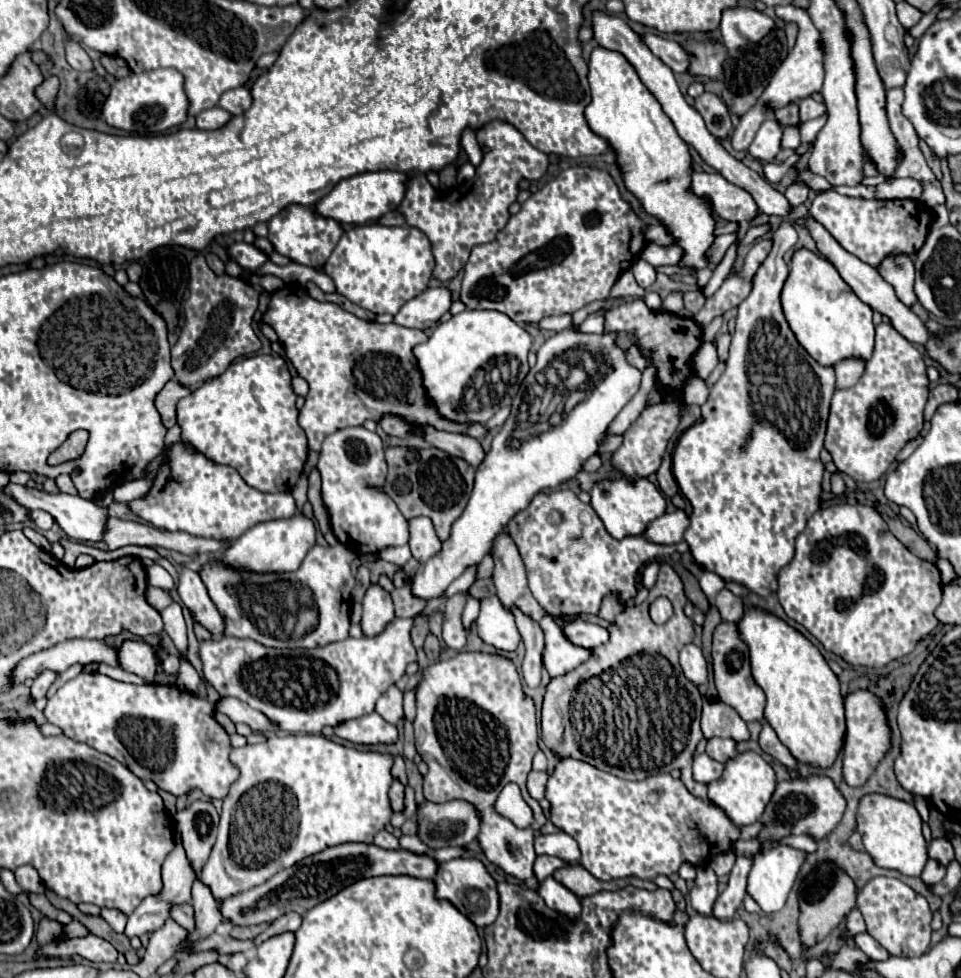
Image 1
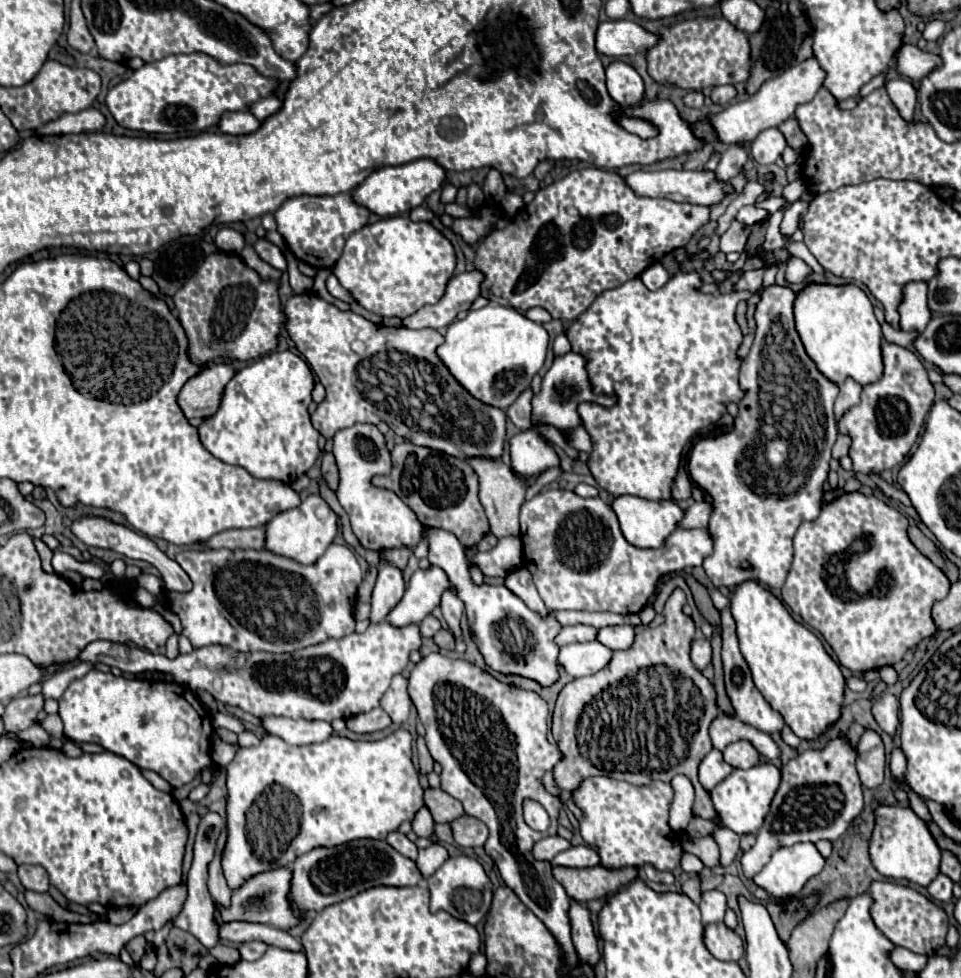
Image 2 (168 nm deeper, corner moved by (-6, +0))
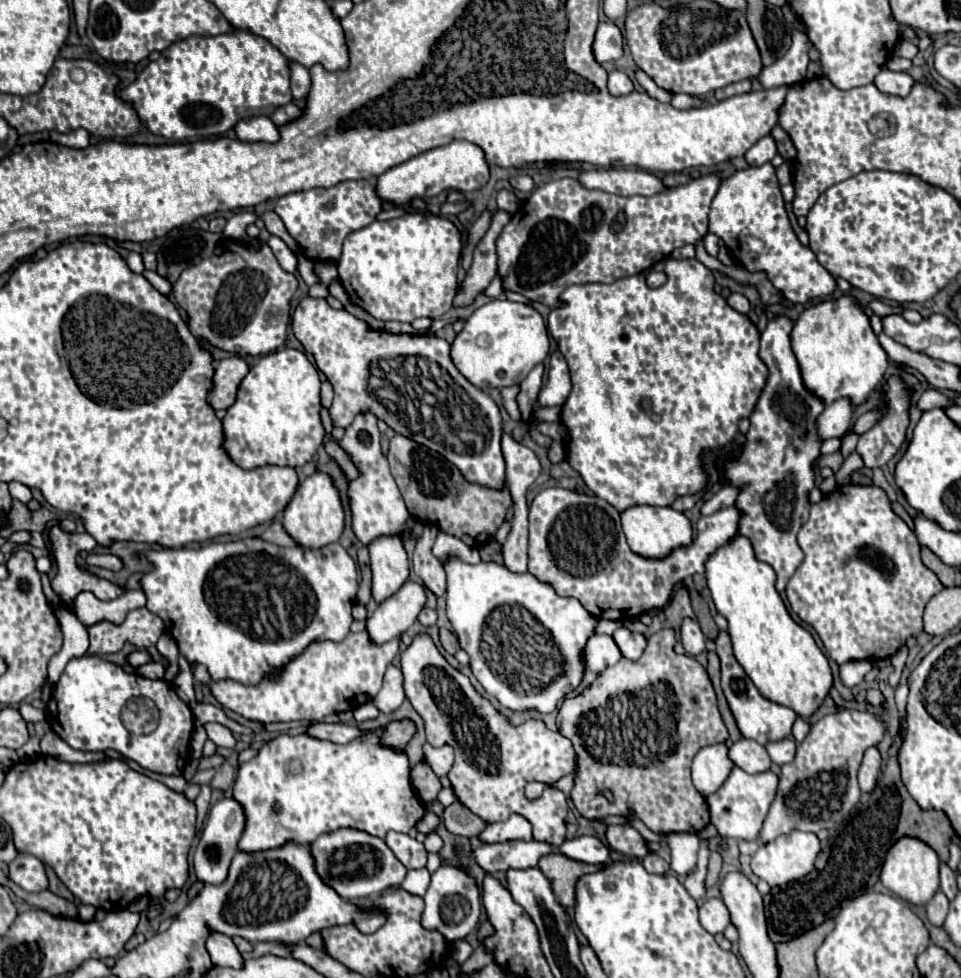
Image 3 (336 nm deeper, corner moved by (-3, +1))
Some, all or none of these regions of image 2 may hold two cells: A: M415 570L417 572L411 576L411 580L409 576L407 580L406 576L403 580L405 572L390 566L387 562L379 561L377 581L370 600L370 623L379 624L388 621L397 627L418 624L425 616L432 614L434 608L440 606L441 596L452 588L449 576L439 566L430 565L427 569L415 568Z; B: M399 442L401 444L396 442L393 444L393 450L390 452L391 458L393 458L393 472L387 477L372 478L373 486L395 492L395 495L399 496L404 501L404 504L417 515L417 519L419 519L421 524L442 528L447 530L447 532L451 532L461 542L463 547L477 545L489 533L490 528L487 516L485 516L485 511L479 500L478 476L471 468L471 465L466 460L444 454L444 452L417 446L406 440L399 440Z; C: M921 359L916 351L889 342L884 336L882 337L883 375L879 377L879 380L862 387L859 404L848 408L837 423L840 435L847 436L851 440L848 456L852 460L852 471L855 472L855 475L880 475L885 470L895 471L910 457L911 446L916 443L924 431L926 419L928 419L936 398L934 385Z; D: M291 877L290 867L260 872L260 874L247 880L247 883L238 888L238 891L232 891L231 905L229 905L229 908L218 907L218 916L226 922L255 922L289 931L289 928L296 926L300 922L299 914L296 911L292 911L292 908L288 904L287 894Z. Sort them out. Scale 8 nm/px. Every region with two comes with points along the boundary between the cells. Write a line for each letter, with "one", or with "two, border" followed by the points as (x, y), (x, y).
A: two, border (407, 580), (403, 595), (388, 612), (386, 620)
B: one
C: one
D: one

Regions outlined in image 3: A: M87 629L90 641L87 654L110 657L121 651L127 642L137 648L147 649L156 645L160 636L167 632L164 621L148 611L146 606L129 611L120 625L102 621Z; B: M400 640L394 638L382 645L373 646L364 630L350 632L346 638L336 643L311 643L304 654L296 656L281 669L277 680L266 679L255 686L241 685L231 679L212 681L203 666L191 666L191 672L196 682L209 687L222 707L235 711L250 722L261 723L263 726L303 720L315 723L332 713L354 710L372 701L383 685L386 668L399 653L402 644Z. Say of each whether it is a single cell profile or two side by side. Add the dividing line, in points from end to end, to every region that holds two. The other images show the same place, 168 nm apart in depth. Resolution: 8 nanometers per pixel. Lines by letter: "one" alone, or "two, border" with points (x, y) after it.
A: one
B: one

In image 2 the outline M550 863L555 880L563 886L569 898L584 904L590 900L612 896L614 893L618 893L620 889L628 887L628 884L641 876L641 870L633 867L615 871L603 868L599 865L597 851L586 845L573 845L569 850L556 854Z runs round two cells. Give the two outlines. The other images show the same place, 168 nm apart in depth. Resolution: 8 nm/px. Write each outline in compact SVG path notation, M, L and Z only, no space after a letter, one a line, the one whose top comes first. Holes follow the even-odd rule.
M586 845L572 846L550 860L552 867L587 868L599 865L599 855L594 848Z
M597 865L587 868L552 867L552 874L572 900L587 903L590 900L612 896L628 887L641 870L633 867L615 871Z

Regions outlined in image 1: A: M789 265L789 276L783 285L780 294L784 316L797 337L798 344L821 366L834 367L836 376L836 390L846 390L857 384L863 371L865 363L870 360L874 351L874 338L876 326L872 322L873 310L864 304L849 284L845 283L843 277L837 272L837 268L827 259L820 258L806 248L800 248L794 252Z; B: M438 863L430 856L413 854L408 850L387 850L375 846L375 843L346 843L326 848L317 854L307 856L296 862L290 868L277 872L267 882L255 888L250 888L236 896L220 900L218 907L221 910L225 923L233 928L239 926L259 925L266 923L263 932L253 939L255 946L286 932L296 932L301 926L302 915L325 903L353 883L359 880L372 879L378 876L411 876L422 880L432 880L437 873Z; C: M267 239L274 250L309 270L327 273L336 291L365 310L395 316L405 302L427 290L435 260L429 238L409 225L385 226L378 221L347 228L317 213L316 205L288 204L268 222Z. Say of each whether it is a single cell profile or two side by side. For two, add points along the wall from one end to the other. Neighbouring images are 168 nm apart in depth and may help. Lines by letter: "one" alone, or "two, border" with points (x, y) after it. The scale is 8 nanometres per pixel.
A: two, border (864, 363), (857, 357), (846, 357), (841, 359), (834, 367)
B: two, border (301, 915), (296, 911), (289, 911), (267, 924)
C: two, border (345, 228), (332, 252), (324, 262), (322, 270)

